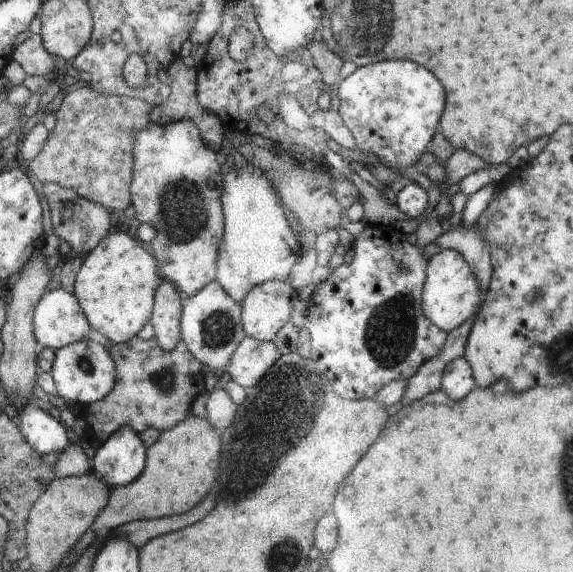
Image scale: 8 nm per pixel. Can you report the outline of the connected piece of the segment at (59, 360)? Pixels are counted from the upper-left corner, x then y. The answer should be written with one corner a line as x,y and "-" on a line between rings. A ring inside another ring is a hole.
90,339
64,346
55,351
55,360
51,375
57,391
64,400
84,407
99,402
107,397
114,389
114,381
118,381
118,372
114,369
114,362
109,351

